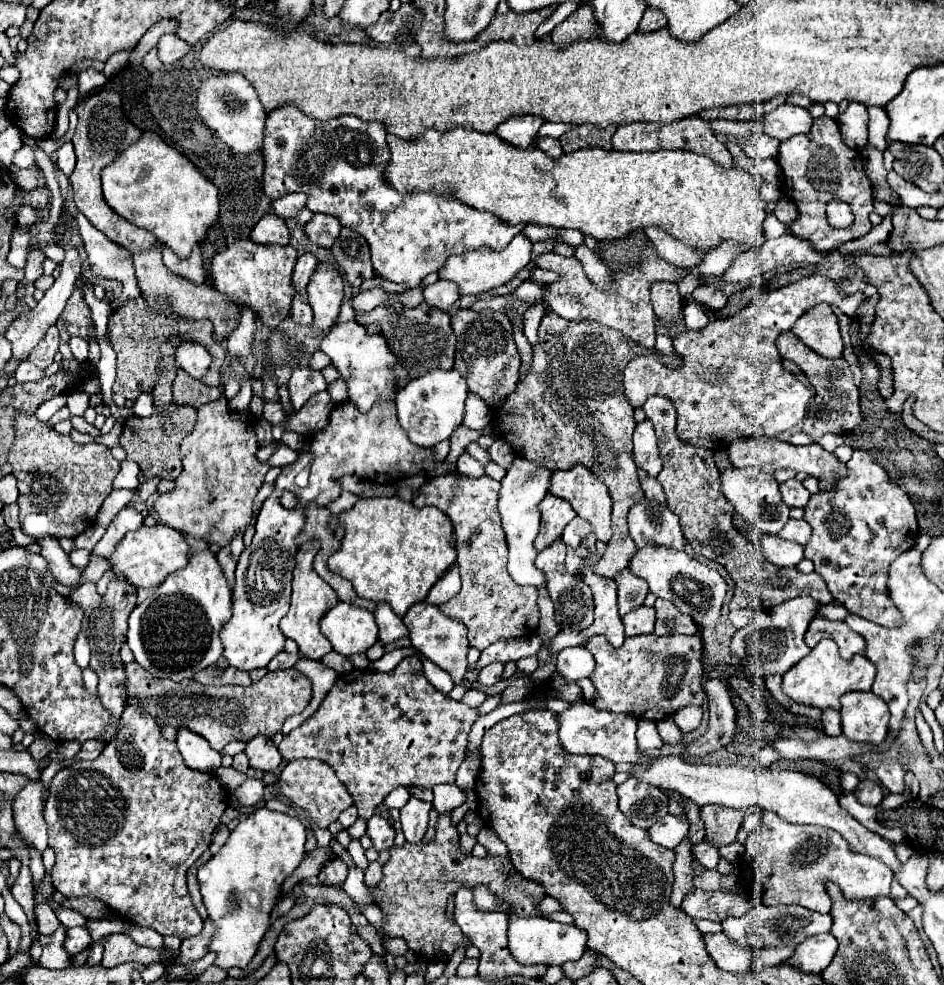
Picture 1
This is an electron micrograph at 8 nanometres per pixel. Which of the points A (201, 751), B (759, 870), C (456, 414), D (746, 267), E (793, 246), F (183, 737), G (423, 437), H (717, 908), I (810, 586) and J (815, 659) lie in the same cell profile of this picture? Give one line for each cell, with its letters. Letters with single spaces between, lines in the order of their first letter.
A F
B
C G
D E
H
I
J

